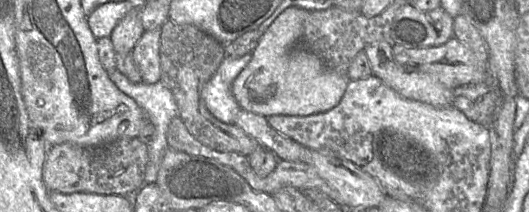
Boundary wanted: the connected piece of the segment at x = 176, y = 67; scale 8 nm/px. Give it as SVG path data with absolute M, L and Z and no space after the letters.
M170 19L161 27L160 68L162 82L173 94L178 117L188 131L203 145L216 151L236 152L249 156L259 143L235 124L216 119L207 109L201 92L225 58L225 45L192 24L178 24Z

